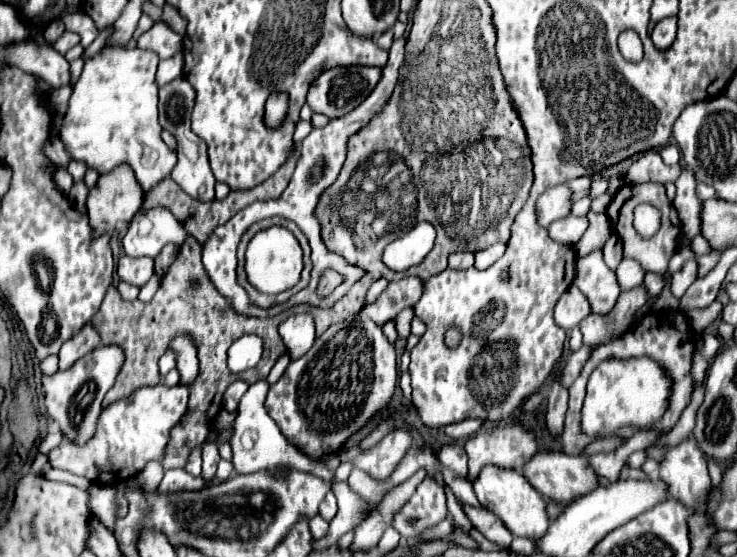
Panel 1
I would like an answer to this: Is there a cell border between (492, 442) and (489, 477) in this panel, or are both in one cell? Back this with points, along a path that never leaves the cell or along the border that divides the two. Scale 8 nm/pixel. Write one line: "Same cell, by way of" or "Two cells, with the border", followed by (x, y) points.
Two cells, with the border (472, 483), (474, 480), (477, 480), (477, 477), (480, 475), (480, 472), (485, 467), (498, 467), (523, 471)

